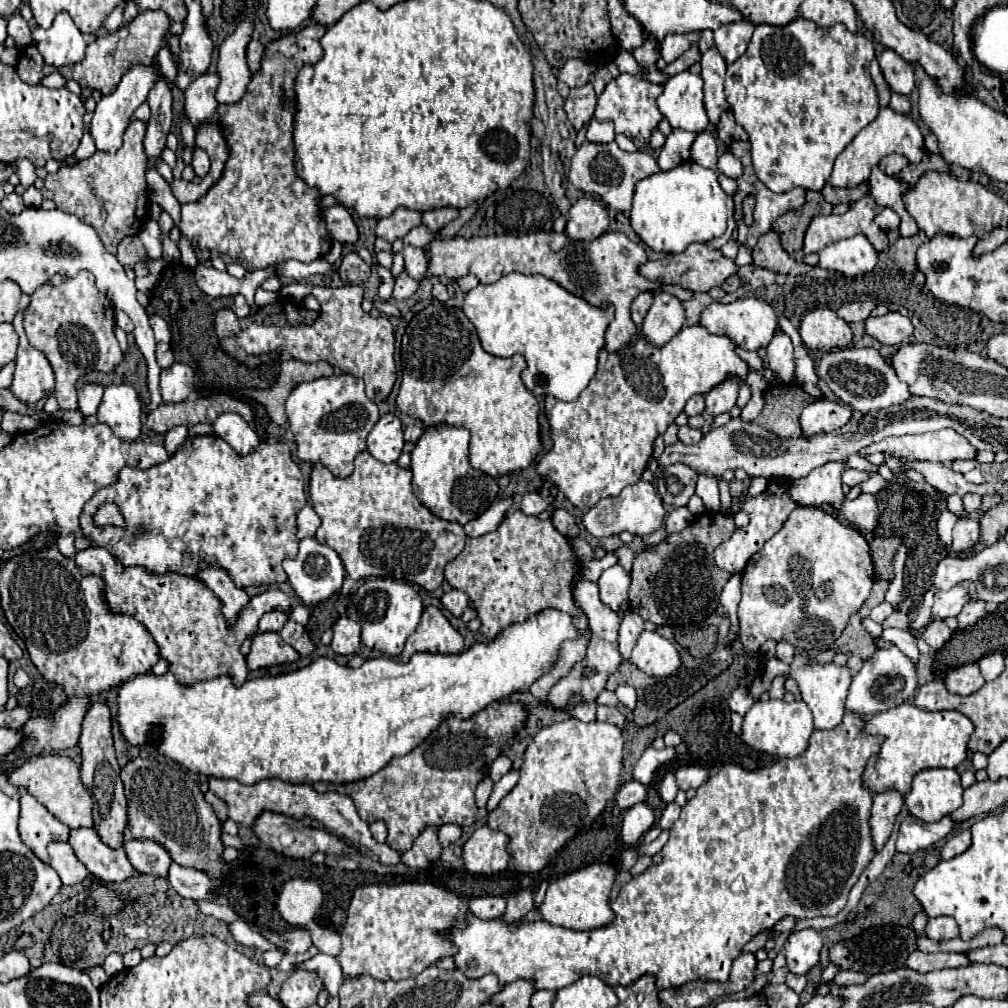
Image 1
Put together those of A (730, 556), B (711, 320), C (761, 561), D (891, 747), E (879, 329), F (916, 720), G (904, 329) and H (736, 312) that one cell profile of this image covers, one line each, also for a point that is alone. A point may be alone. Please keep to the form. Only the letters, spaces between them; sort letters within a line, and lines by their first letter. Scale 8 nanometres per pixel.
A
B H
C
D F
E G

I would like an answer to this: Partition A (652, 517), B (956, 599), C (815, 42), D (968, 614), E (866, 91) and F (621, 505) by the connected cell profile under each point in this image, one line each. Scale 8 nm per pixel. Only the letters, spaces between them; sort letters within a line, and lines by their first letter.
A F
B
C E
D

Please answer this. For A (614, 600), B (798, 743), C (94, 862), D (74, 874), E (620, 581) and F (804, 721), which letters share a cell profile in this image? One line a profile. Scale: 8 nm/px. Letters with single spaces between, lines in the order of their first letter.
A E
B F
C
D

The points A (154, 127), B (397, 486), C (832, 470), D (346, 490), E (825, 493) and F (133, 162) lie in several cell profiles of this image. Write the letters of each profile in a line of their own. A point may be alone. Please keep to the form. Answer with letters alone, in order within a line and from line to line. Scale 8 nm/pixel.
A
B D
C E
F

